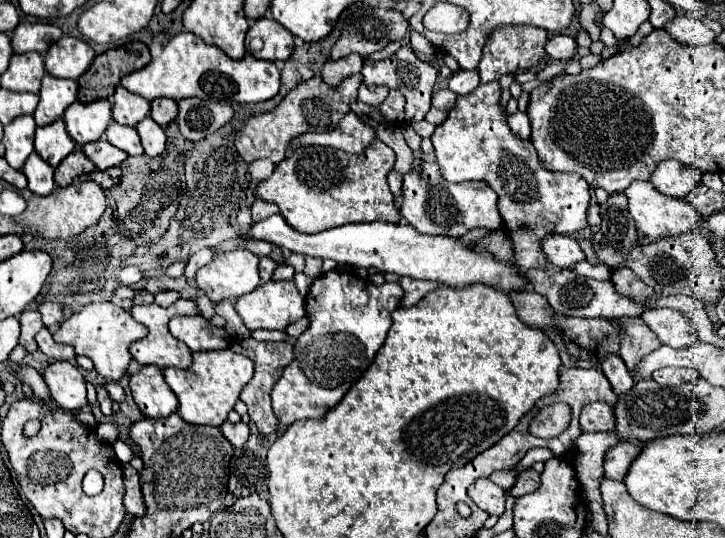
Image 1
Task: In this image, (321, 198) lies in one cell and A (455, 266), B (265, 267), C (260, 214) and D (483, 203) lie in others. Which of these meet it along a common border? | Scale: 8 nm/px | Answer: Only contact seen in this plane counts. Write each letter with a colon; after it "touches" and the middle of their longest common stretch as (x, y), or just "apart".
A: touches (336, 226)
B: apart
C: touches (269, 202)
D: touches (400, 214)

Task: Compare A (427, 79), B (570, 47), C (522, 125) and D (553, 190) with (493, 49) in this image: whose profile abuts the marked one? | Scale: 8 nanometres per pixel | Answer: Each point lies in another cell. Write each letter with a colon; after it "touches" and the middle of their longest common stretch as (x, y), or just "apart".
A: apart
B: touches (544, 47)
C: apart
D: touches (488, 82)

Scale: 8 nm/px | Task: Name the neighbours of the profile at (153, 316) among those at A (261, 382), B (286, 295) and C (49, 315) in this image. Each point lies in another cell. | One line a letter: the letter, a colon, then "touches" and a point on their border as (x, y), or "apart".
A: apart
B: apart
C: apart

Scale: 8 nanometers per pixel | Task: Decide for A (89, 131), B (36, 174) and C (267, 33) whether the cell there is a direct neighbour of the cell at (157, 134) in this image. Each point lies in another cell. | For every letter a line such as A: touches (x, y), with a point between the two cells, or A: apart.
A: apart
B: apart
C: apart

